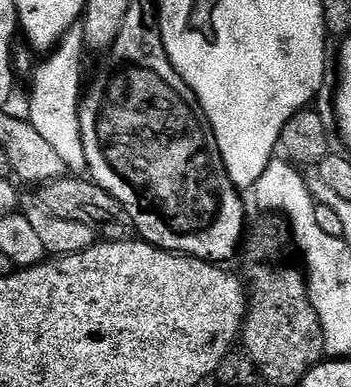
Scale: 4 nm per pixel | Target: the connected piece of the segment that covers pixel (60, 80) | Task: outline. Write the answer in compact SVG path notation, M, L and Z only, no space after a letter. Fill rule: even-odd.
M76 22L62 36L55 49L47 56L49 58L39 68L35 68L36 81L26 113L27 120L55 148L67 170L74 175L87 172L87 157L84 155L78 117L82 93L82 59L86 46L84 29L81 22Z

